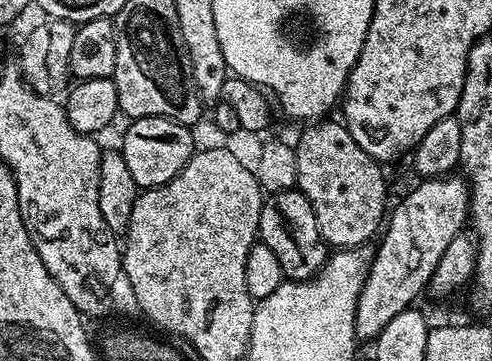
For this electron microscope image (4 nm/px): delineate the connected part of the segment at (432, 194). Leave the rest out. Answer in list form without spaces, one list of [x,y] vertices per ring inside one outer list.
[[[443,176],[440,178],[427,178],[417,183],[415,190],[410,190],[398,203],[393,203],[388,217],[381,231],[382,243],[378,246],[374,258],[369,259],[366,279],[362,285],[362,291],[358,297],[358,303],[354,309],[354,336],[355,339],[373,340],[384,332],[386,325],[400,312],[411,309],[414,302],[421,294],[427,293],[432,272],[436,272],[436,264],[440,264],[440,256],[448,249],[448,244],[456,240],[456,236],[463,233],[470,214],[470,188],[466,184],[465,177]]]

